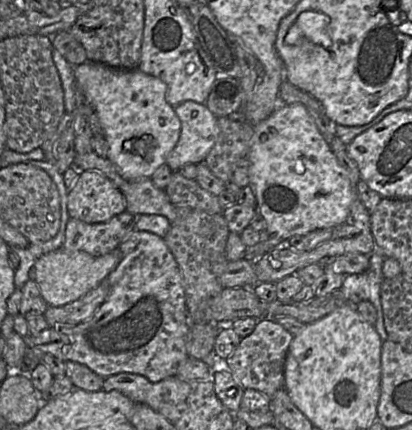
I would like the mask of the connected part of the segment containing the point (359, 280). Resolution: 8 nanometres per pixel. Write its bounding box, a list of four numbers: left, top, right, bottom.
[342,251,389,341]

